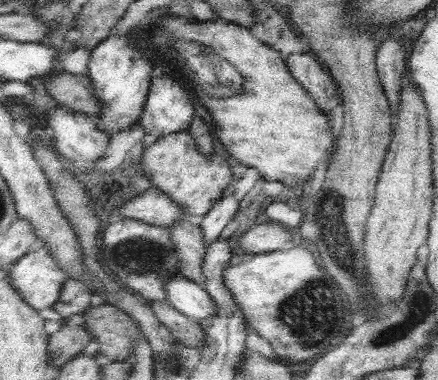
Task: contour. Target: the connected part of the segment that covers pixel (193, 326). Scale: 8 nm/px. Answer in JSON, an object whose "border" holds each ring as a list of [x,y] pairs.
{"border":[[[152,301],[147,304],[154,318],[166,327],[175,342],[190,349],[200,349],[204,345],[204,332],[198,323],[170,309],[165,301]]]}

